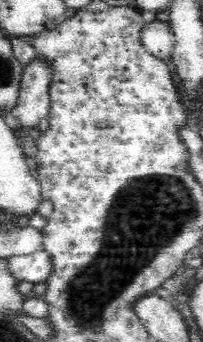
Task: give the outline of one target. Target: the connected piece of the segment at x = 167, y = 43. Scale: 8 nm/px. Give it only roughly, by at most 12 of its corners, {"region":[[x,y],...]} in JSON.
{"region":[[168,22],[145,23],[140,42],[159,59],[172,58],[175,35]]}

